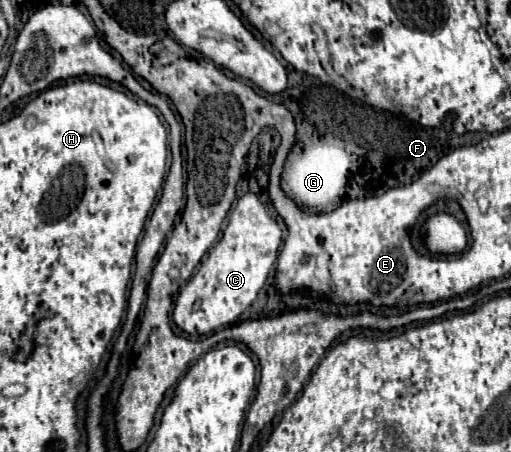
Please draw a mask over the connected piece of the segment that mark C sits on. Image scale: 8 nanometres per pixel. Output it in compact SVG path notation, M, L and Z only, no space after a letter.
M253 192L239 198L221 240L201 262L195 276L180 289L173 322L193 336L196 333L208 335L235 322L265 286L267 276L277 262L281 242L283 230L277 220L269 216L265 204Z

